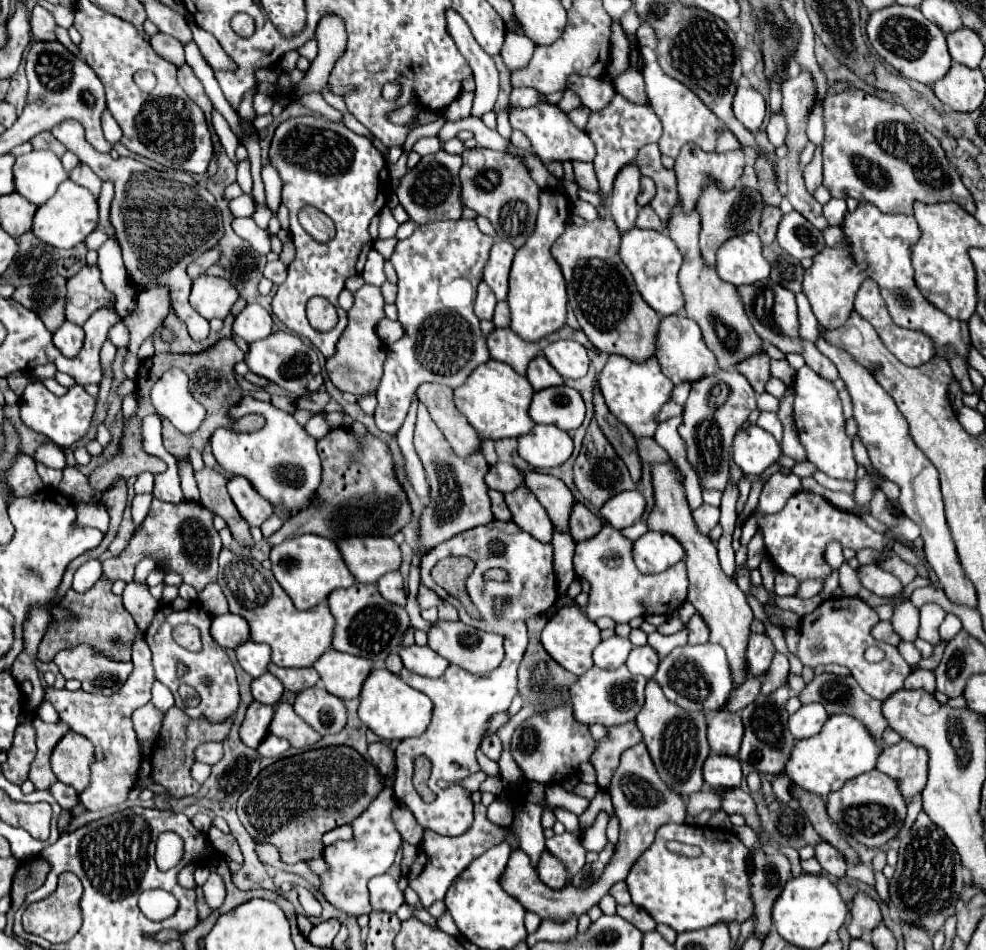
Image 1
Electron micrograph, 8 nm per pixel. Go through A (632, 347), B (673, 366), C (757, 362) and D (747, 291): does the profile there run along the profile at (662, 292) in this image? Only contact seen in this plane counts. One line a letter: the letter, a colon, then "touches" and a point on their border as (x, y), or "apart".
A: touches (633, 278)
B: touches (670, 314)
C: apart
D: apart

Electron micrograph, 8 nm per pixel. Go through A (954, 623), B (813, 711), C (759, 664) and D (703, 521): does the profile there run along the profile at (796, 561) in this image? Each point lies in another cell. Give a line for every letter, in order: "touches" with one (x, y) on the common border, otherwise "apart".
A: apart
B: apart
C: apart
D: apart

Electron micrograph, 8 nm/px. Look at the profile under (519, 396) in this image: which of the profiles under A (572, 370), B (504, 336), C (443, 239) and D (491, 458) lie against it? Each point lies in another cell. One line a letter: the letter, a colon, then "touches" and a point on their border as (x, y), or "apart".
A: apart
B: touches (508, 365)
C: touches (470, 372)
D: touches (488, 438)

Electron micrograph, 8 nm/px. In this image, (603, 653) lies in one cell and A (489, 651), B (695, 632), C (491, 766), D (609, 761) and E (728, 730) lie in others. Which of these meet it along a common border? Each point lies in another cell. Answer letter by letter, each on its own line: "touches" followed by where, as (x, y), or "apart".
A: apart
B: apart
C: apart
D: apart
E: apart

